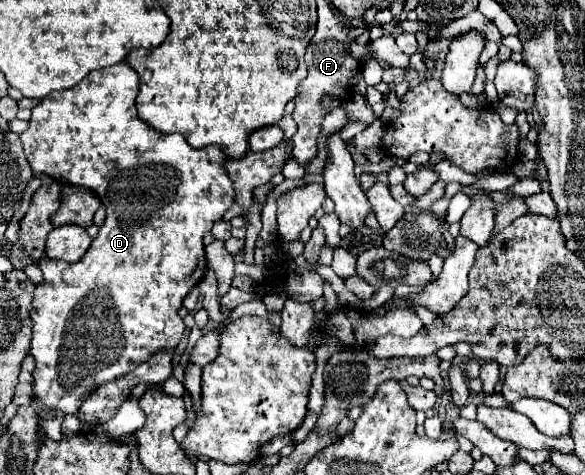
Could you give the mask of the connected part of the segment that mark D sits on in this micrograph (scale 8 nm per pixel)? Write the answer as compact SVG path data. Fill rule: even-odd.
M118 63L118 65L110 65L104 67L100 71L90 73L84 81L80 81L78 85L74 85L72 89L66 91L56 91L50 93L48 97L44 97L34 109L32 109L32 117L30 117L30 127L20 135L22 143L24 143L24 153L28 157L28 163L32 165L32 171L36 175L44 173L50 175L52 179L60 181L60 183L70 183L70 185L88 185L102 201L102 205L108 209L108 217L106 223L100 227L98 237L92 241L90 249L86 251L86 255L78 261L78 263L62 263L56 259L40 259L38 265L42 269L44 281L40 285L36 285L34 291L34 299L32 299L32 309L30 309L30 319L32 319L32 341L30 341L30 355L36 361L34 367L34 399L42 405L44 411L50 411L52 415L74 415L80 405L86 401L86 397L90 395L92 389L96 389L98 385L112 381L120 375L130 373L132 369L136 369L140 363L148 361L148 357L152 357L158 351L174 351L182 333L184 333L184 321L178 315L178 309L182 307L184 297L188 295L188 291L200 283L200 279L204 277L204 269L206 265L206 255L204 255L204 243L202 243L202 235L206 231L212 229L212 225L216 221L222 219L224 211L230 209L230 205L234 203L234 189L232 189L232 181L228 177L228 173L224 171L224 153L220 147L212 145L212 147L204 147L204 149L192 149L184 137L180 133L176 135L160 135L158 131L154 131L152 127L148 127L136 113L136 93L138 93L138 75L126 65L126 63Z

